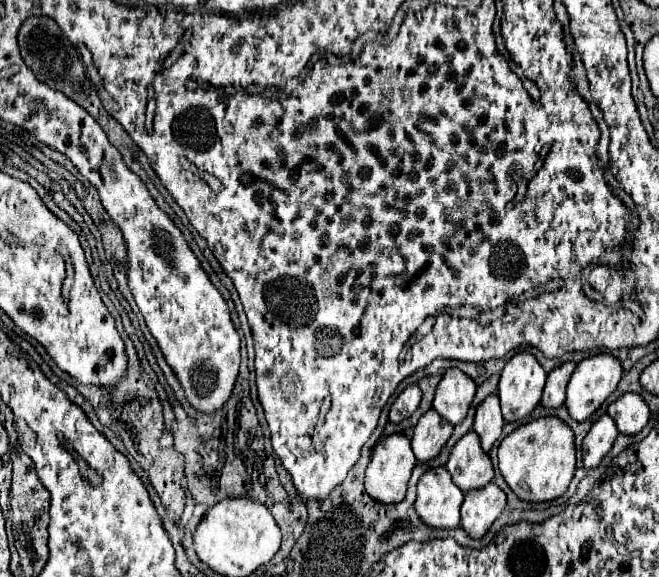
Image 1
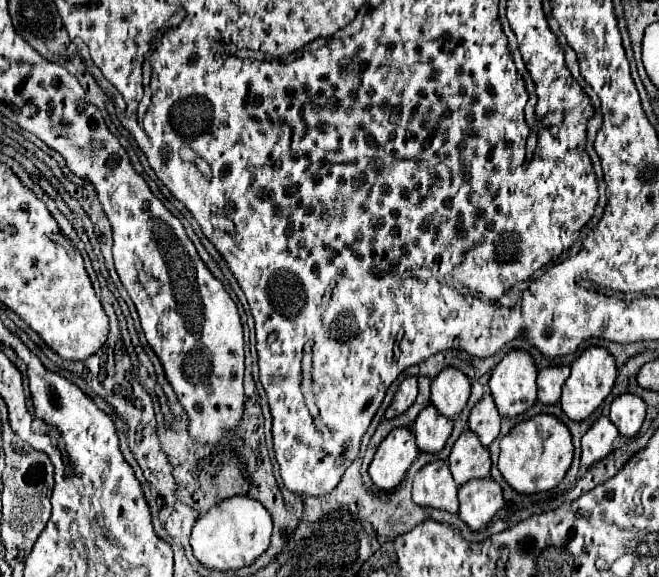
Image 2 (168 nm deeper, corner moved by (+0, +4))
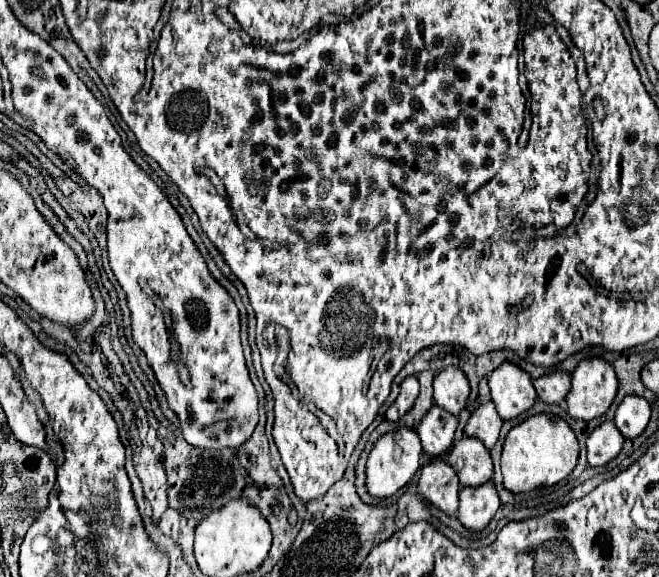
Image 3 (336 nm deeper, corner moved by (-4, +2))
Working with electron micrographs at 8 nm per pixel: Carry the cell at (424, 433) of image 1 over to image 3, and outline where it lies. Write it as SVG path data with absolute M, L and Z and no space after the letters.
M432 406L422 422L418 424L416 432L422 440L424 452L432 458L444 454L454 440L454 430L458 428L458 418L450 412L442 410L440 406Z

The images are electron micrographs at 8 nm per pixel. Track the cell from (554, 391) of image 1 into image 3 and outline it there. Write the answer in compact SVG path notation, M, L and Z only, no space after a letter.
M550 372L534 380L534 388L538 392L538 398L546 404L562 404L568 390L570 390L570 372Z

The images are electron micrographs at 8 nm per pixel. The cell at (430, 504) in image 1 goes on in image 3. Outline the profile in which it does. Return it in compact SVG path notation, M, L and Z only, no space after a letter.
M434 460L426 464L418 480L418 492L444 514L454 516L458 512L458 476L448 462Z

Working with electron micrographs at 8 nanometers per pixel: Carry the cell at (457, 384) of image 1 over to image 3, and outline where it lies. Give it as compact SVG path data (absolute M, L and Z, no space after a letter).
M444 368L434 378L434 402L446 412L458 416L470 396L470 384L460 368Z

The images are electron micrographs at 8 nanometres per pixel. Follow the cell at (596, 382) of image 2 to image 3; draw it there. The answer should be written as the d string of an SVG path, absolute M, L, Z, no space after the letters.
M602 356L582 360L572 372L572 388L566 396L566 410L576 420L594 420L608 410L616 390L616 372Z

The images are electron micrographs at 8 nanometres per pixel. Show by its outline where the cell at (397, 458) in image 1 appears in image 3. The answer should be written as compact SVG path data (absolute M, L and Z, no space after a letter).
M398 428L396 432L384 434L372 448L366 464L366 488L372 496L388 498L406 486L420 466L422 444L414 428Z

